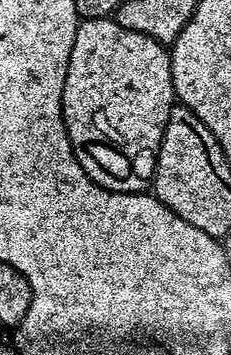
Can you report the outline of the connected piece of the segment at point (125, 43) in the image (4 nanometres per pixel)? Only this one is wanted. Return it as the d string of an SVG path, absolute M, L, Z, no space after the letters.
M109 17L79 20L76 43L72 43L72 55L68 59L64 79L62 114L72 151L80 167L84 167L97 185L113 193L140 193L151 188L162 129L168 123L168 115L175 104L167 46L148 35L140 35L140 31L120 27L120 23Z

